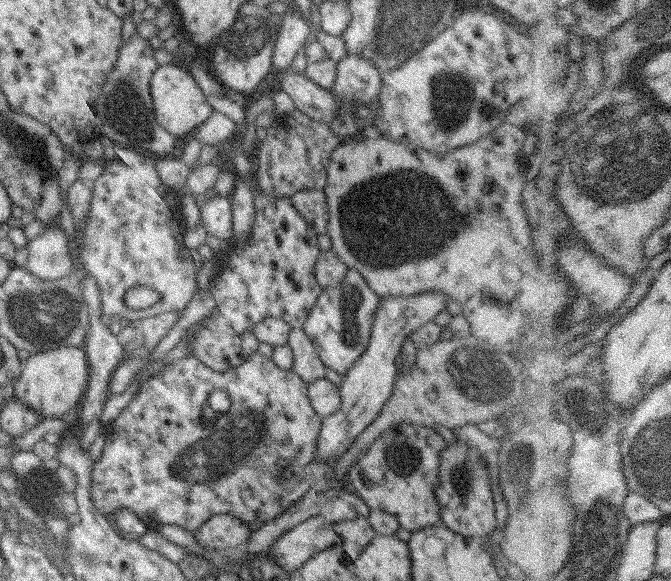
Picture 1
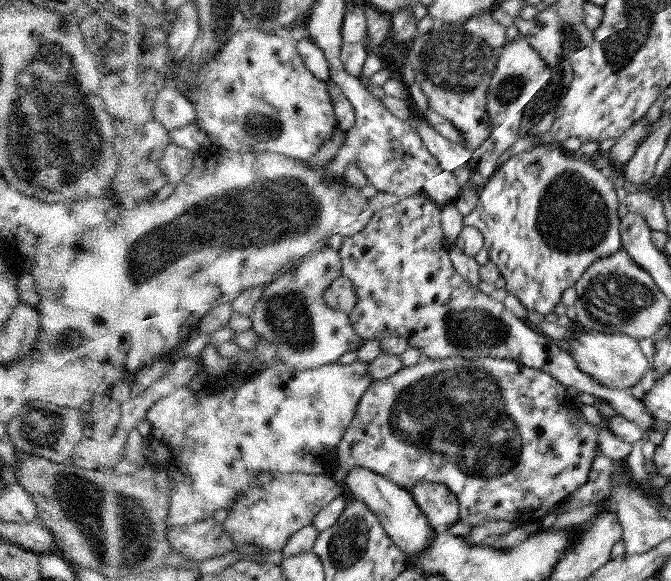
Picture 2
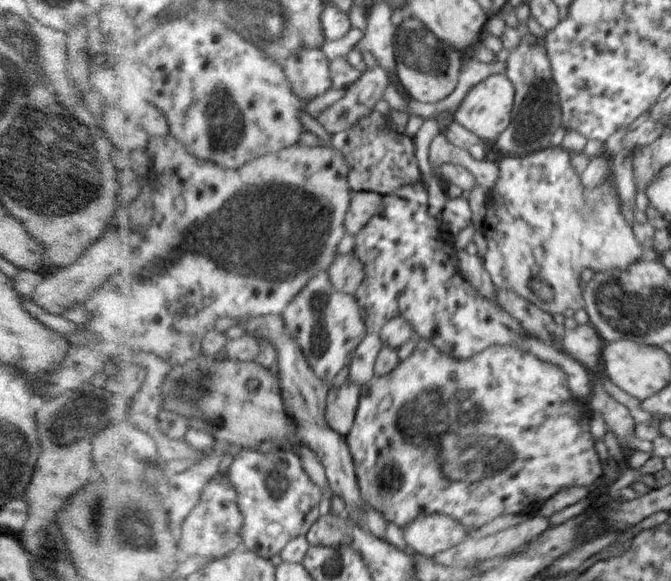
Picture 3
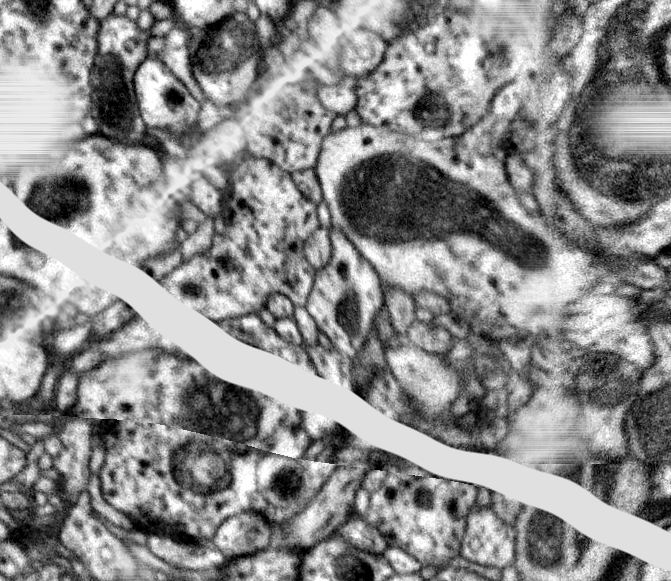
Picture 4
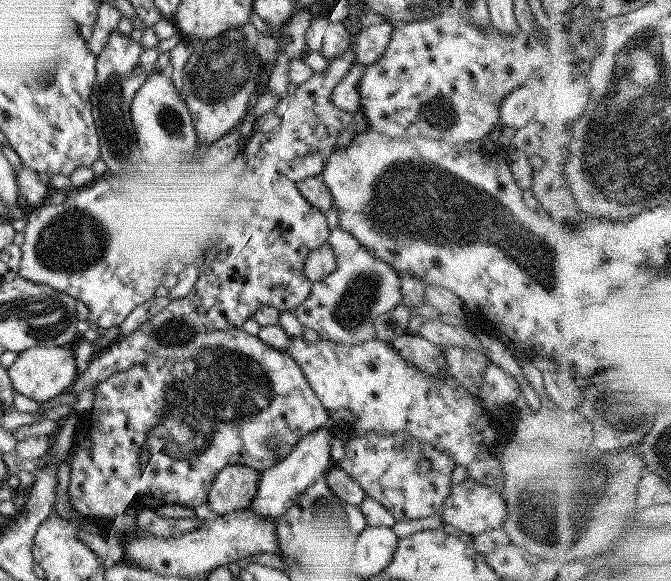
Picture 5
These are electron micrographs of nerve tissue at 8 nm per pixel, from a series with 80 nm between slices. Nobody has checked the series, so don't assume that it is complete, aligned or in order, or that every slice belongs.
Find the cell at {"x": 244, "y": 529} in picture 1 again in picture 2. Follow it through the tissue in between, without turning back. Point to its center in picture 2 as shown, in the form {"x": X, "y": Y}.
{"x": 441, "y": 509}

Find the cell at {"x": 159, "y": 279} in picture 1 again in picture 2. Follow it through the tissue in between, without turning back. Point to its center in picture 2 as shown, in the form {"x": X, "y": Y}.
{"x": 539, "y": 219}

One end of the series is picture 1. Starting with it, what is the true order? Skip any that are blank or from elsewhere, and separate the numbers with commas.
1, 3, 4, 5, 2

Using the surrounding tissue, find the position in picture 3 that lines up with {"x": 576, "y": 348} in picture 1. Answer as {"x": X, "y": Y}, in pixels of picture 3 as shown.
{"x": 96, "y": 355}

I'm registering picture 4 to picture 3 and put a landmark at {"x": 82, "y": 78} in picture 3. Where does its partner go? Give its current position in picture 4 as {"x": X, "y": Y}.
{"x": 575, "y": 50}

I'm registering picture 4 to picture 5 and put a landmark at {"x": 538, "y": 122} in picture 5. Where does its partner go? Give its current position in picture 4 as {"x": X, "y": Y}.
{"x": 524, "y": 113}

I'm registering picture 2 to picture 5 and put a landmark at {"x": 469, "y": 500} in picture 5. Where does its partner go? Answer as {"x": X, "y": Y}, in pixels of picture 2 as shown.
{"x": 207, "y": 529}

